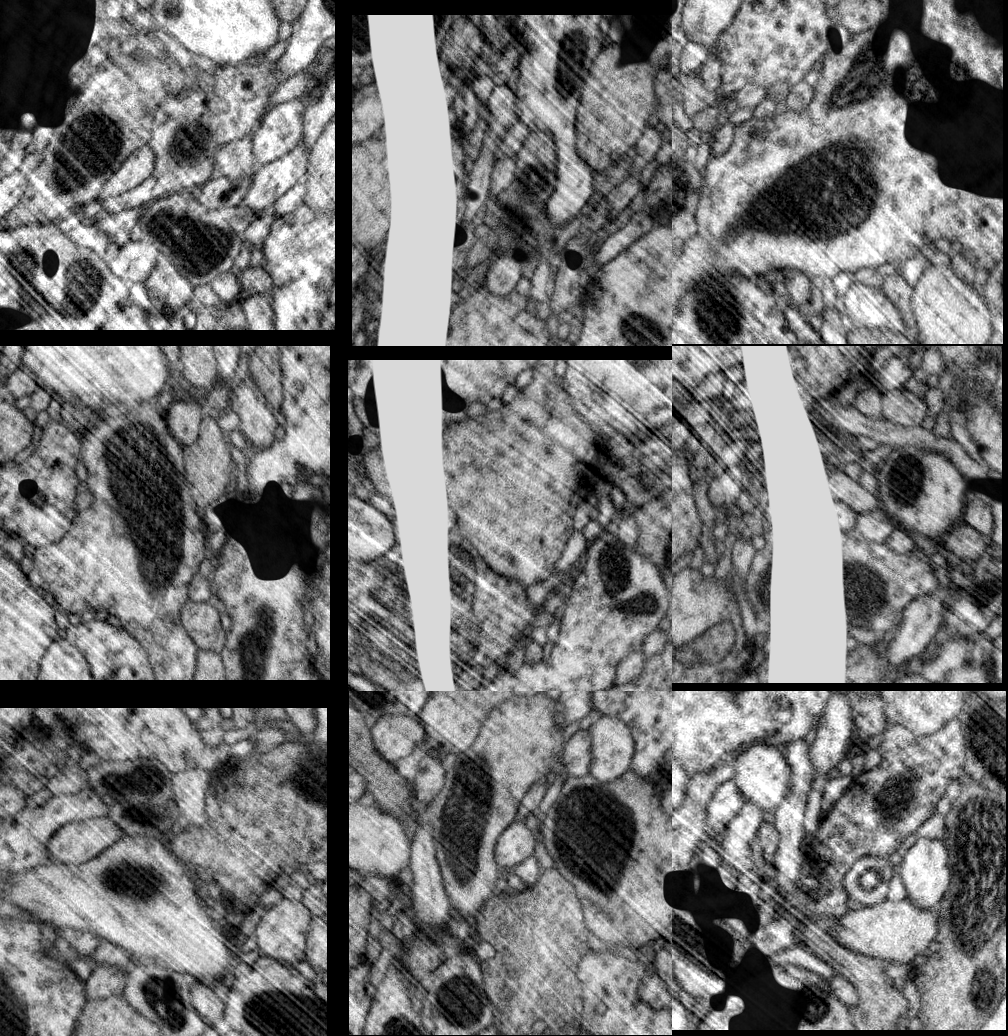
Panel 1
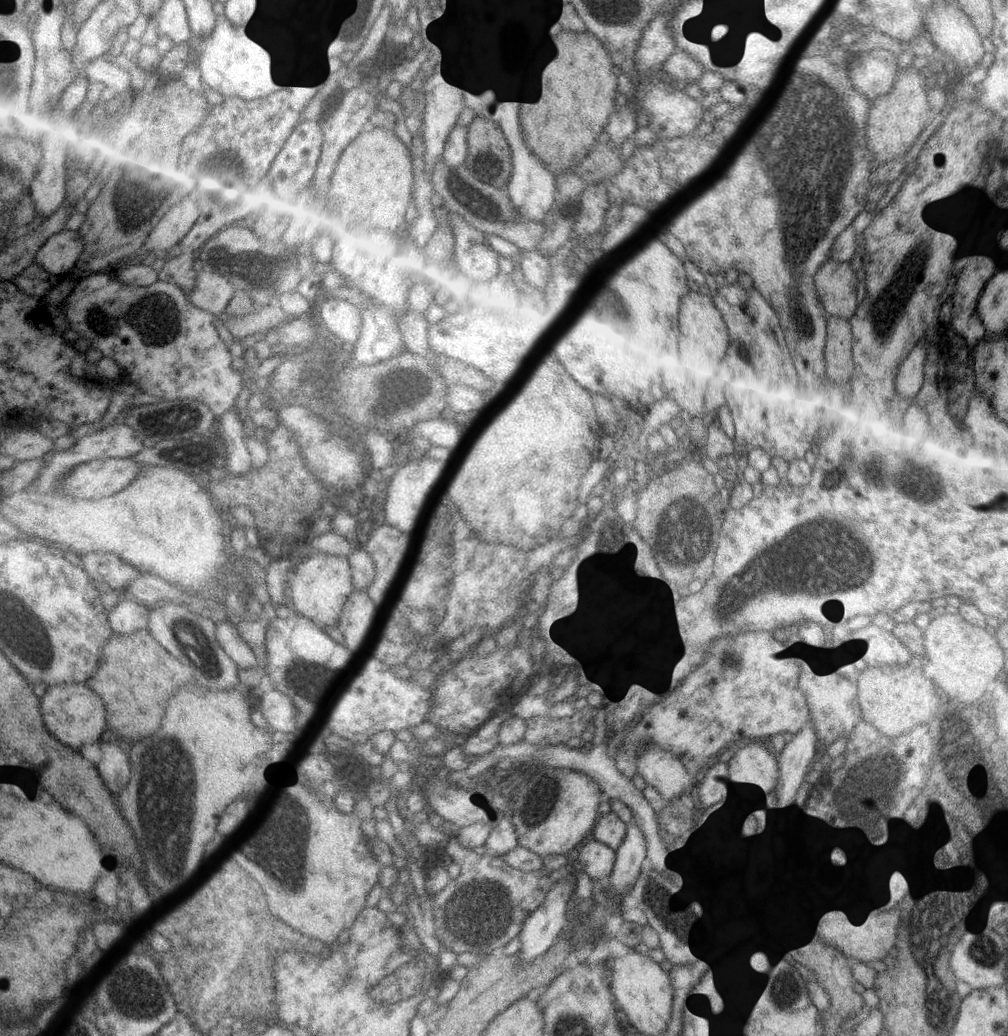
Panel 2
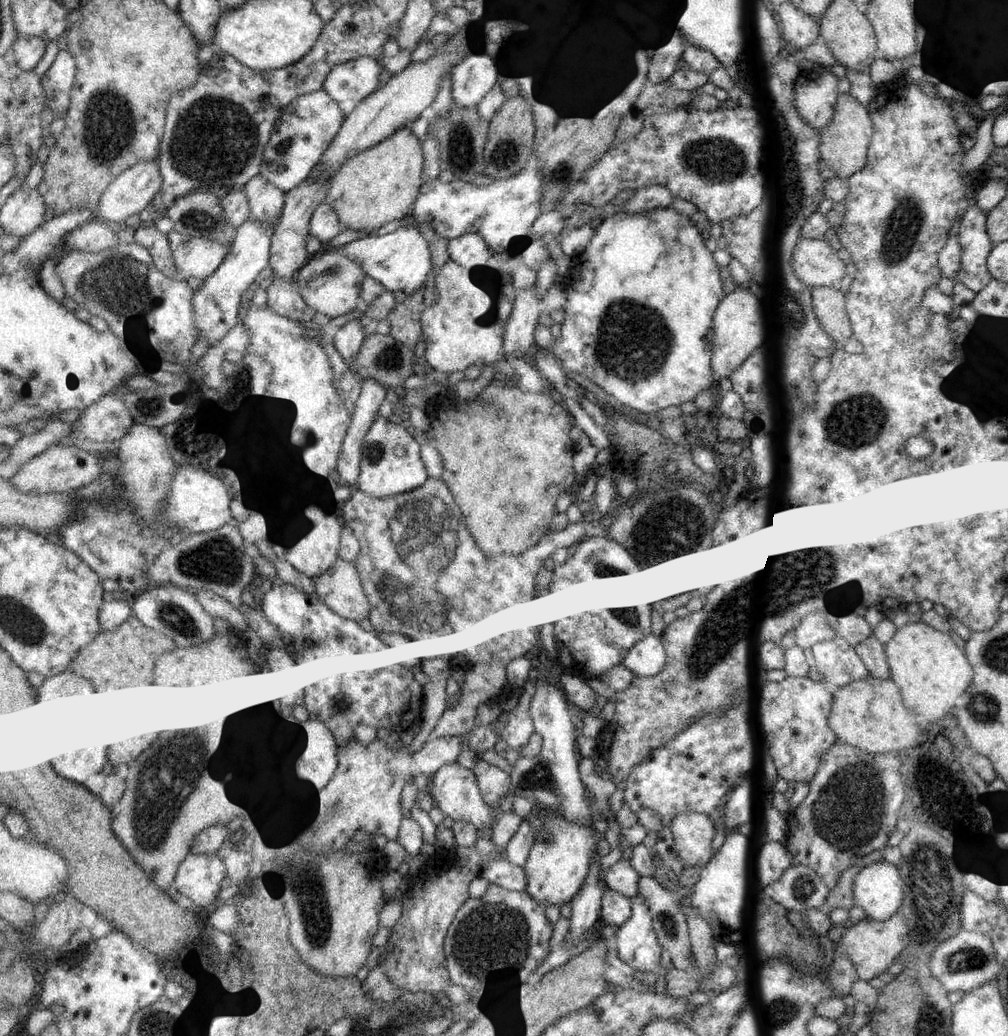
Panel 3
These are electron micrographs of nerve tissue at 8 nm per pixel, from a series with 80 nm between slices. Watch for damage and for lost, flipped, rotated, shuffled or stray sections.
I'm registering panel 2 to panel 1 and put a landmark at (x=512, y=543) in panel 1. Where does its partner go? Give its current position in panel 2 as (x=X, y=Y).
(x=502, y=499)

